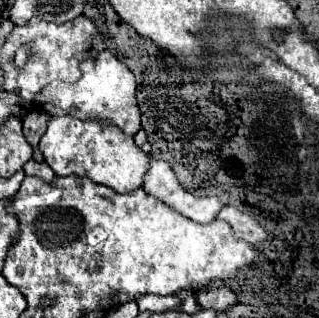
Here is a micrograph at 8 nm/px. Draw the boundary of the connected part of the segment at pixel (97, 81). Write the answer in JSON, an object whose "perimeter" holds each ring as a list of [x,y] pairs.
{"perimeter":[[[100,51],[98,57],[90,57],[80,63],[80,79],[76,83],[52,81],[40,93],[36,93],[34,101],[48,115],[74,115],[80,119],[102,117],[104,121],[120,127],[126,135],[134,135],[140,129],[140,111],[136,101],[136,81],[132,71],[120,63],[110,51]]]}

